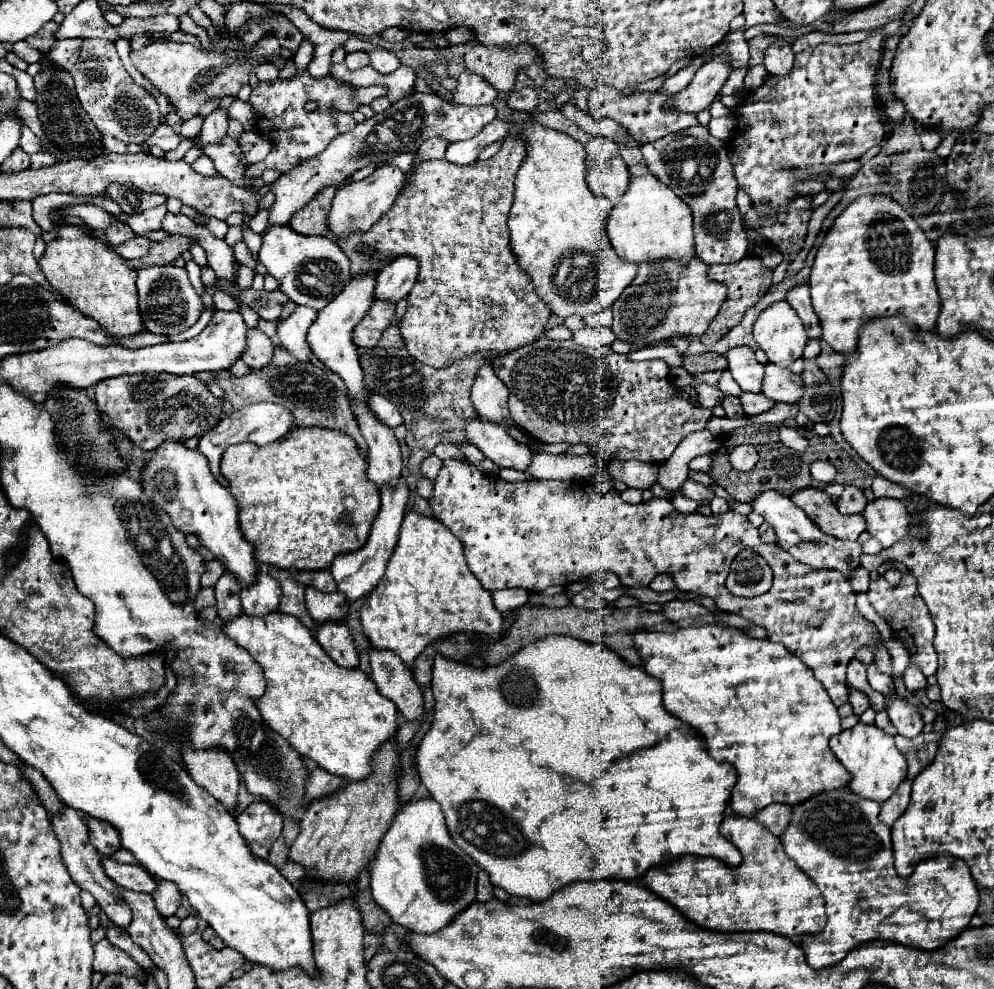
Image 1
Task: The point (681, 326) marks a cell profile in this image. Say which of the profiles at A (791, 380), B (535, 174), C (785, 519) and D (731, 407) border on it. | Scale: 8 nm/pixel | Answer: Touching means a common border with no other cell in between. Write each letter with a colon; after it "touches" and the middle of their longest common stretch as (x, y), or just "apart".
A: apart
B: touches (629, 285)
C: apart
D: apart

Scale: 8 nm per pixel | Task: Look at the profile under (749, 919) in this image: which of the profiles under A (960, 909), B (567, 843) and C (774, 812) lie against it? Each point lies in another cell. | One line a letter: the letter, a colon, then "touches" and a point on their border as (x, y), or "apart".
A: touches (813, 882)
B: touches (706, 856)
C: touches (764, 827)

